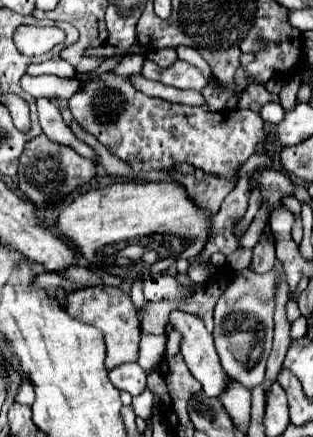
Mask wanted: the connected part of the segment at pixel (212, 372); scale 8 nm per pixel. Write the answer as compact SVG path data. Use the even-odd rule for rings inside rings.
M173 311L169 315L169 325L183 335L181 353L193 377L203 385L209 397L219 397L229 383L229 375L219 363L213 335L205 329L203 319L185 311Z

